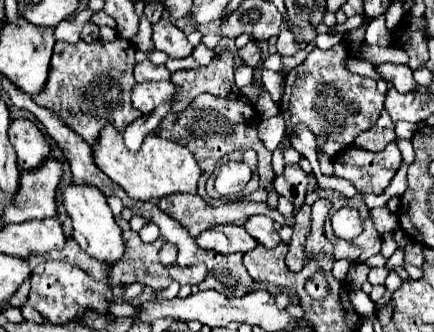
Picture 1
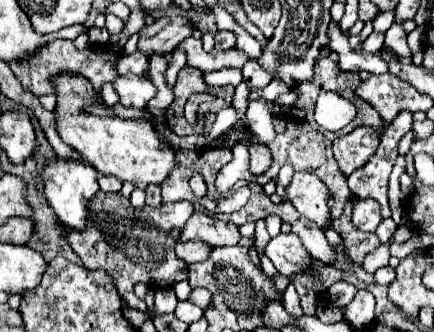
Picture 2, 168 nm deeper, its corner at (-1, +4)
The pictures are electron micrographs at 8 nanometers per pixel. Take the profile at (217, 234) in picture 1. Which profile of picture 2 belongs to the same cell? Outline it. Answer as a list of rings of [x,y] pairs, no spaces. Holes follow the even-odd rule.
[[[195,211],[181,231],[181,241],[203,241],[209,247],[225,247],[237,245],[241,241],[241,233],[231,221],[219,221],[203,211]]]

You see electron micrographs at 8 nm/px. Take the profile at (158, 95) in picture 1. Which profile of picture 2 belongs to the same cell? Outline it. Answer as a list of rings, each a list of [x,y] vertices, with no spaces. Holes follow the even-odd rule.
[[[121,75],[113,83],[115,91],[121,97],[121,103],[125,107],[135,107],[135,109],[145,109],[149,101],[157,95],[157,87],[147,79],[145,75]]]

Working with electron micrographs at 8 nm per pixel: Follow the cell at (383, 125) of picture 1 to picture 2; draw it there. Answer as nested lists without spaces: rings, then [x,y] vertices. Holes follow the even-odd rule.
[[[385,125],[381,131],[373,127],[357,127],[351,133],[333,139],[335,159],[345,175],[351,175],[357,167],[369,161],[369,157],[377,151],[383,131],[385,131]]]

